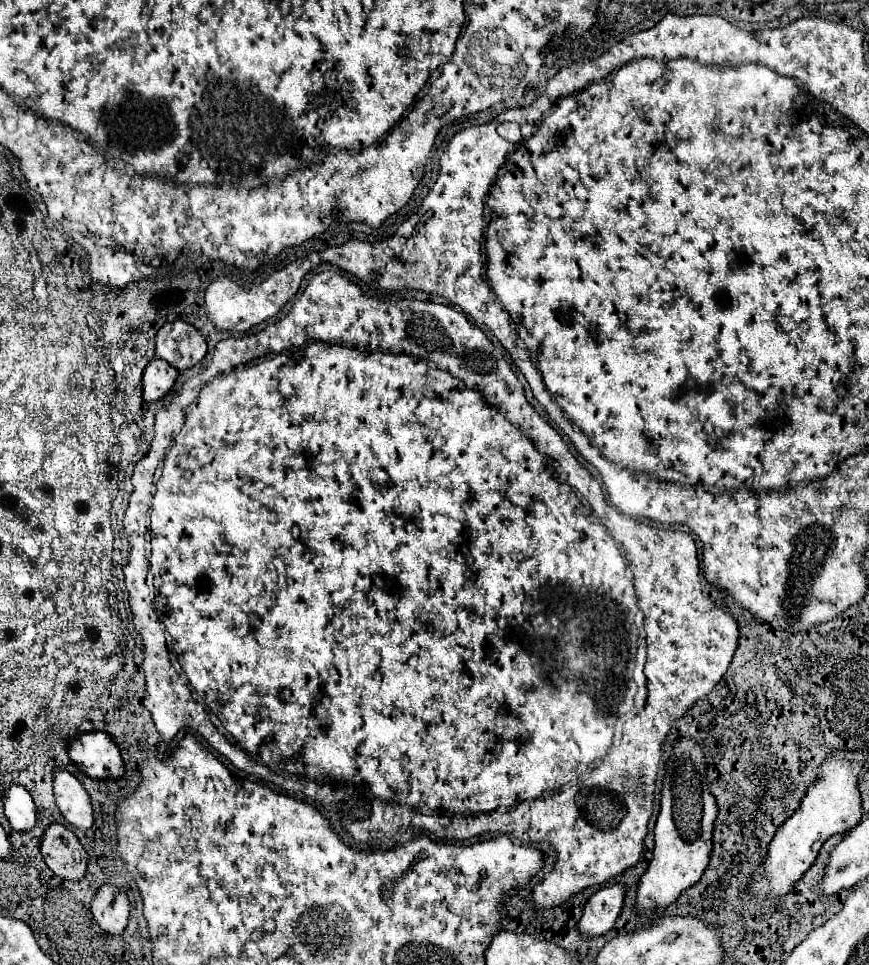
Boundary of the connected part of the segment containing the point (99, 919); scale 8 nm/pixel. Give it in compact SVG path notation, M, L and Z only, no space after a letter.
M103 884L91 902L91 912L95 922L105 932L121 934L129 920L131 902L123 888L115 884Z

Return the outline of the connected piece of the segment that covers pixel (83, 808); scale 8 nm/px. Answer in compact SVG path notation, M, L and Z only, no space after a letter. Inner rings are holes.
M59 770L55 774L53 788L55 788L55 802L63 818L79 830L89 830L93 826L93 806L85 786L73 774Z

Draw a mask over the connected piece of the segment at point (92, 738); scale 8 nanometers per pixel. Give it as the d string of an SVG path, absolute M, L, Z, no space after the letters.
M89 732L69 740L71 762L93 780L119 780L125 774L117 744L105 732Z

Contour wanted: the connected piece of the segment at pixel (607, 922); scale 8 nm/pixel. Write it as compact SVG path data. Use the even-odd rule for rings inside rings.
M621 884L607 886L595 892L583 908L583 914L577 924L579 932L585 938L597 938L613 930L615 920L623 908L623 898L625 898L625 888Z

